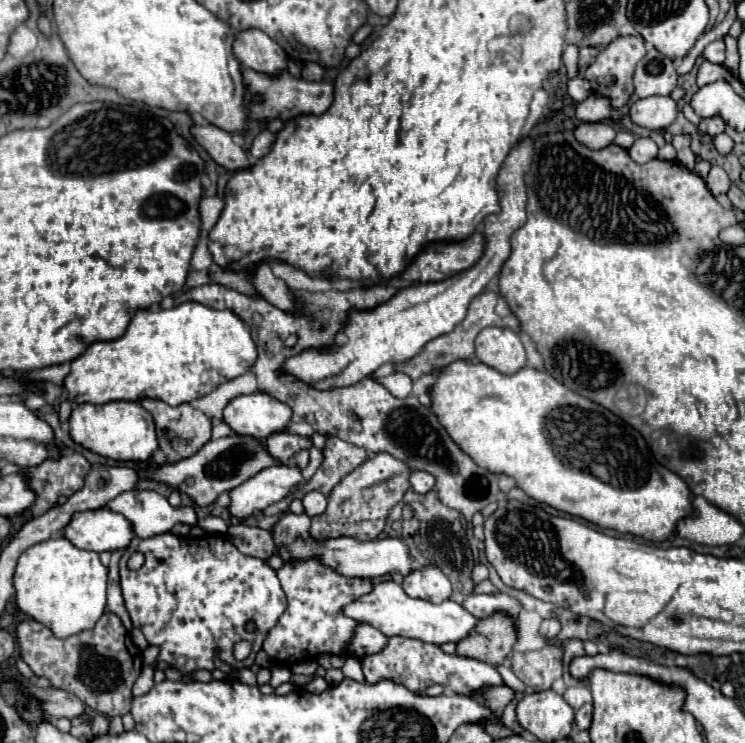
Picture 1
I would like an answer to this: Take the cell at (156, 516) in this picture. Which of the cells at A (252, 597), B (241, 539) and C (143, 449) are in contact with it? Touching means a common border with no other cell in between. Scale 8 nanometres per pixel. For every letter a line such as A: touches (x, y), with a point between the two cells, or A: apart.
A: touches (153, 535)
B: apart
C: apart

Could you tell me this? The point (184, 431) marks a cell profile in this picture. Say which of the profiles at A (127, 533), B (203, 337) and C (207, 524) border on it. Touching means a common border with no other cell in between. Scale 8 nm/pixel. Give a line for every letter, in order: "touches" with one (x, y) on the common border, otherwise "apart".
A: apart
B: touches (165, 401)
C: apart

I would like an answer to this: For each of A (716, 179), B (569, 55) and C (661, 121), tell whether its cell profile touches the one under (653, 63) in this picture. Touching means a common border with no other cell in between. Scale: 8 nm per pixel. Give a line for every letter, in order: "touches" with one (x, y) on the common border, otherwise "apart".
A: apart
B: apart
C: touches (652, 95)

